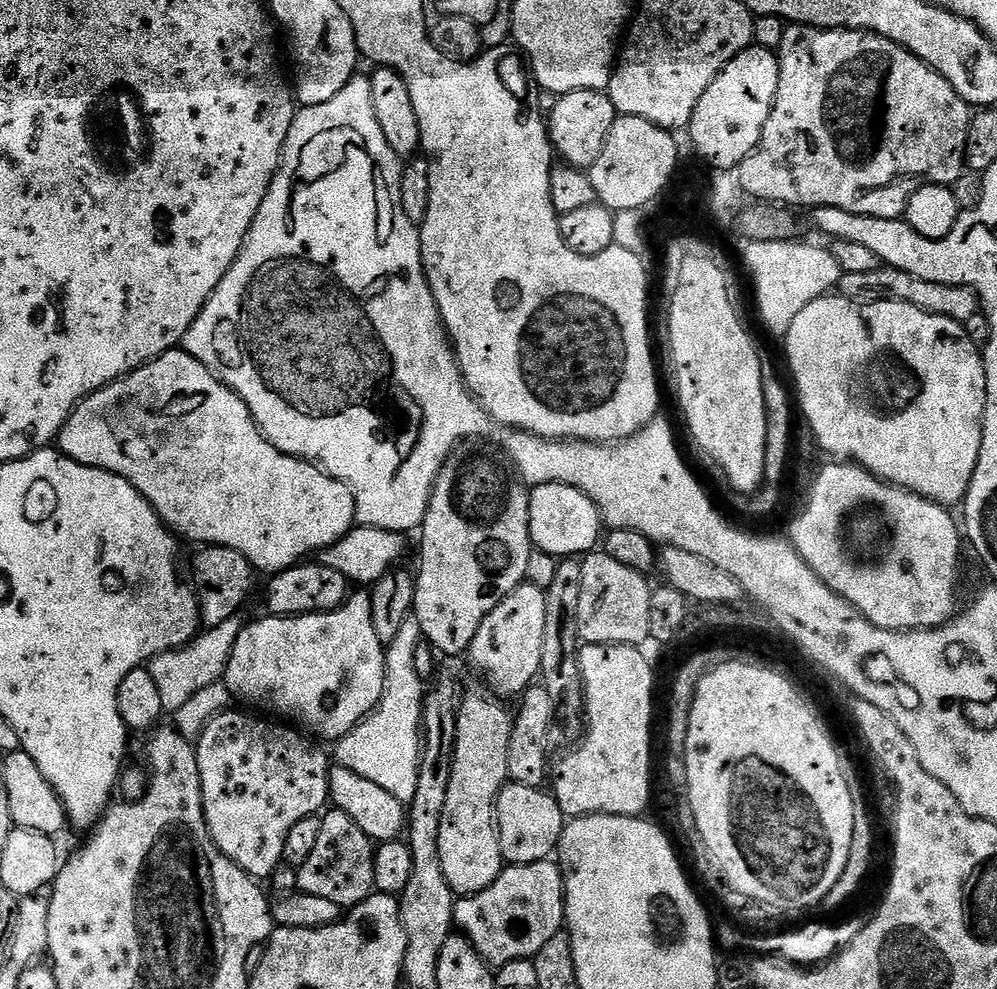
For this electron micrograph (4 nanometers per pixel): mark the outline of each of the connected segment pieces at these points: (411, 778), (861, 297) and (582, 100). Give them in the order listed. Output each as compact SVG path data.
M414 614L408 615L406 620L402 622L402 627L398 630L398 634L394 637L394 642L386 645L384 654L384 693L380 699L380 704L373 712L363 720L350 734L346 734L341 740L335 741L334 748L336 748L336 756L334 752L334 760L337 765L346 770L354 770L354 774L362 774L362 778L370 778L370 782L374 782L377 786L382 786L382 790L386 790L386 794L394 794L394 798L405 802L411 802L414 798L414 790L418 786L418 762L420 761L420 715L424 709L424 697L426 695L426 684L414 668L414 654L417 653L418 646L422 643L423 636L421 634L421 627Z
M887 266L870 270L870 274L843 273L840 277L838 292L839 295L845 296L847 300L855 304L873 304L879 300L902 302L923 312L950 318L962 325L966 324L968 318L980 312L980 300L974 294L974 290L966 286L926 282L922 278L914 278L914 274L906 274L906 270L894 270Z
M574 90L570 94L559 97L555 101L552 113L547 113L546 123L548 137L557 157L560 156L565 165L587 170L598 162L598 154L602 154L602 146L606 146L606 134L610 134L610 126L614 126L618 115L614 102L610 102L607 91Z

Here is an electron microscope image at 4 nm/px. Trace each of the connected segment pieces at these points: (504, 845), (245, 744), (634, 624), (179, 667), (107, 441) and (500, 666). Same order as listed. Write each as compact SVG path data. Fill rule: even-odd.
M509 782L500 789L500 797L496 799L496 815L500 849L508 864L547 860L559 849L566 817L551 791Z
M225 710L213 717L194 744L198 778L202 778L204 818L216 849L237 864L247 876L261 878L281 867L286 834L290 834L292 827L302 822L302 818L317 815L329 803L330 756L319 748L321 745L315 739L287 723L272 718L263 720L260 714L247 716L244 712L232 711Z
M593 550L580 560L582 566L582 598L578 601L578 618L576 625L580 631L580 638L584 644L631 644L633 646L643 645L643 640L647 641L650 637L650 598L652 597L653 585L648 584L649 577L643 572L634 570L630 566L622 566L618 558L614 558L607 550Z
M239 615L226 618L226 622L213 628L204 628L189 644L180 648L172 648L168 652L158 654L148 661L146 667L150 678L158 685L158 694L162 698L165 713L173 714L190 701L190 698L206 686L219 681L224 675L224 667L230 662L230 654L234 650L234 642L238 642L238 634L242 627Z
M179 347L162 353L149 364L136 368L127 376L121 376L113 384L106 385L102 390L80 401L70 414L68 421L62 426L58 437L58 448L65 456L69 456L71 460L82 466L106 470L110 474L118 474L118 478L126 478L126 482L130 482L130 486L134 486L134 490L138 490L138 494L142 494L142 498L150 502L153 510L160 515L161 522L181 541L193 540L196 546L215 546L238 550L238 554L245 556L257 573L275 574L292 568L305 558L311 557L308 556L311 552L319 553L321 549L337 543L356 524L356 495L352 493L352 489L342 481L329 476L323 468L309 461L300 460L296 456L287 456L279 452L261 434L246 402L242 402L242 398L238 398L238 394L225 386L213 372L206 370L206 366L198 362L198 358L194 358Z
M530 583L519 584L486 614L474 642L468 647L469 660L488 679L493 693L500 698L519 697L533 687L532 680L541 675L542 637L546 635L546 594L543 588Z

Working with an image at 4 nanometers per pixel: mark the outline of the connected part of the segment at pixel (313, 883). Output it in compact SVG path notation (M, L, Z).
M335 807L328 811L323 813L320 822L322 831L318 833L318 842L311 851L310 858L306 858L304 865L295 873L295 887L308 896L327 898L341 910L347 910L373 895L376 848L374 841L358 827L358 822L354 822L350 814Z

